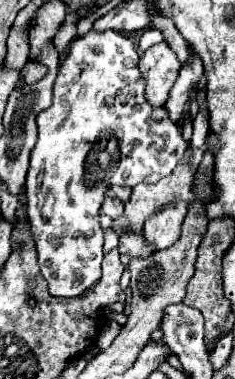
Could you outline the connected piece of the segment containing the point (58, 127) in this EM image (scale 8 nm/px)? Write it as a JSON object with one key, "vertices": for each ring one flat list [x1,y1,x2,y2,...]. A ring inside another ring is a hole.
{"vertices":[[90,29,70,43,58,67,52,105,36,117,38,141,30,155,26,213,36,241,40,273,54,297,82,295,102,275,104,235,100,229,100,205,106,189,110,185,134,187,138,183,156,183,164,175,170,175,188,149,188,141,184,141,180,127,168,119,168,111,164,107,152,107,146,101,146,81,138,71,138,59,138,51,128,37,116,31]]}

